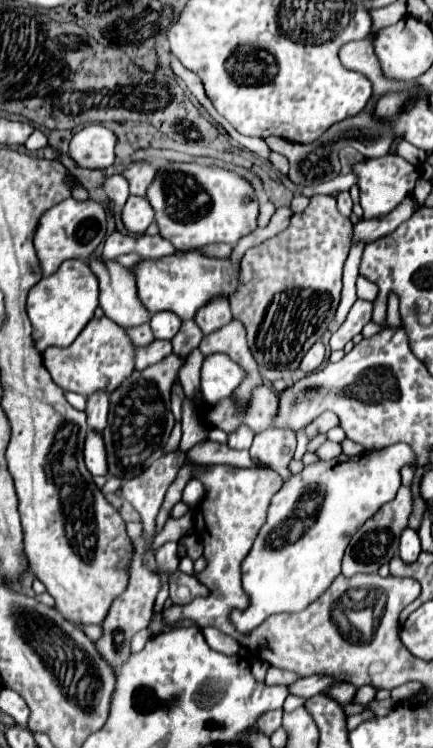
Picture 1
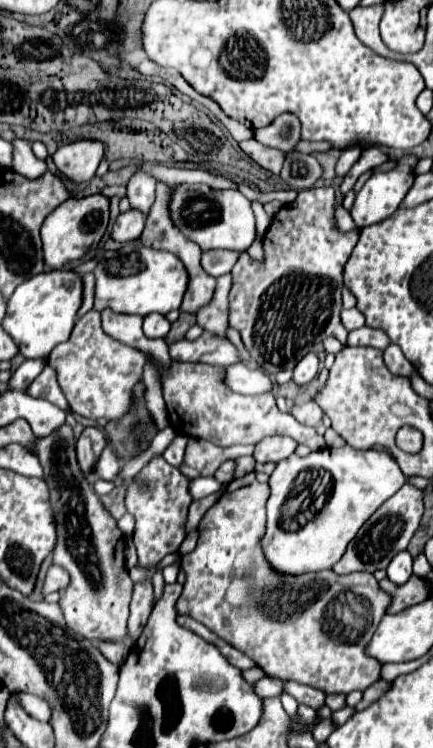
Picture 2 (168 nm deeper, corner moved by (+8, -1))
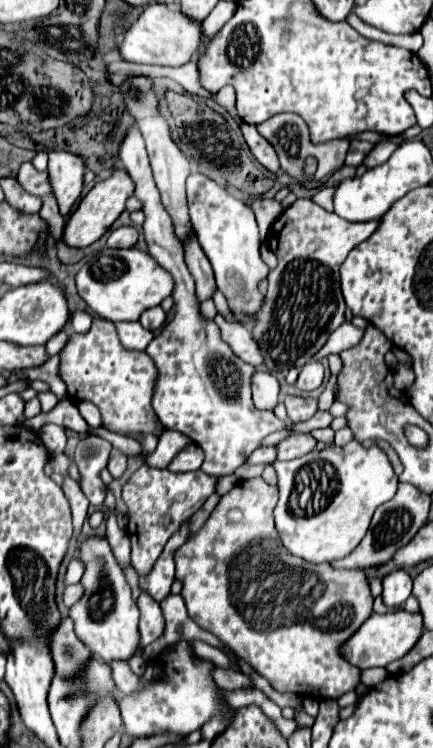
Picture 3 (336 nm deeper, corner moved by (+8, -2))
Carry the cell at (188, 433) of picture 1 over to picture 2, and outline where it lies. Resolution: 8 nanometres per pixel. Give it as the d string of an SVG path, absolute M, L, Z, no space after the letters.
M177 435L177 437L171 441L171 445L165 449L165 453L163 453L165 461L167 461L169 465L179 467L179 465L181 465L181 461L183 461L185 445L187 445L187 435Z

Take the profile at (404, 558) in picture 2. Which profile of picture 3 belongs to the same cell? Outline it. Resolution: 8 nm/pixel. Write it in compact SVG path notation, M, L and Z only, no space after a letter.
M395 570L383 580L383 604L389 608L399 608L411 596L413 580L405 570Z

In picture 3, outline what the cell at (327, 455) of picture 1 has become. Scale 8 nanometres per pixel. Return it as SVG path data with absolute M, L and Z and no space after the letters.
M131 126L119 144L119 158L137 186L135 196L143 202L143 234L149 254L173 276L175 282L171 296L175 300L173 320L161 328L159 336L155 336L145 350L159 370L153 408L165 428L189 436L203 448L203 472L213 476L233 474L241 464L247 462L251 452L261 446L263 438L271 432L283 430L285 422L281 422L273 412L255 408L251 400L251 376L255 368L235 356L229 344L221 340L217 324L201 314L201 302L195 294L195 280L183 260L183 244L177 240L177 234L173 234L173 220L169 220L169 214L161 202L157 184L153 180L153 170L149 166L145 140L137 126Z

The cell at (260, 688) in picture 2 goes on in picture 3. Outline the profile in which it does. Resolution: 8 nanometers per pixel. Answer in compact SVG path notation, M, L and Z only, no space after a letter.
M219 666L213 668L213 680L217 680L217 686L221 686L225 690L251 686L251 680L245 674L235 672L235 670L225 670L225 668L219 668Z

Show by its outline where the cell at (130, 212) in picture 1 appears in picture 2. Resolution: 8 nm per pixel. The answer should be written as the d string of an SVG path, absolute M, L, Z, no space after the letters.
M129 209L117 217L113 231L111 231L111 237L119 243L135 241L135 239L139 239L143 227L145 227L145 217L141 215L141 211Z

